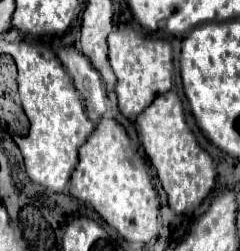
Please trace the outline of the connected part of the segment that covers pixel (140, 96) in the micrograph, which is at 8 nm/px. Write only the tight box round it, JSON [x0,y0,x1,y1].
[108,25,172,119]

